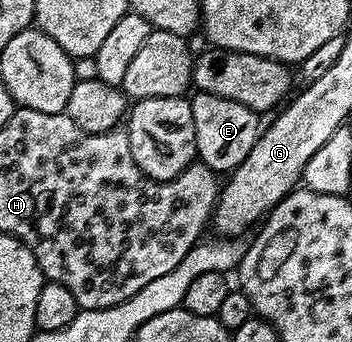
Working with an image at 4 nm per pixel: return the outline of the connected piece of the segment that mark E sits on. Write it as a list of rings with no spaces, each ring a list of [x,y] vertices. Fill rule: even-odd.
[[[194,93],[191,98],[191,116],[195,116],[195,144],[197,145],[198,159],[207,168],[215,172],[232,172],[237,169],[243,160],[247,160],[247,152],[255,148],[255,140],[260,136],[263,122],[260,122],[258,111],[247,108],[235,100],[227,100],[223,96],[214,94]]]

